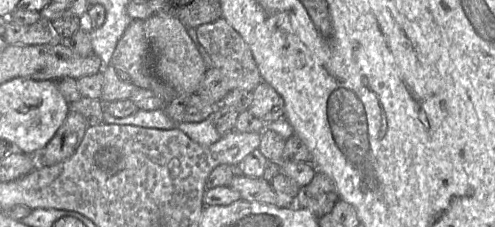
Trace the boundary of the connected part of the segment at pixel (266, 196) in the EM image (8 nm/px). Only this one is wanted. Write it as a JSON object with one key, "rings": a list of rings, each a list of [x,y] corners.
{"rings":[[[234,175],[229,186],[238,191],[241,198],[247,201],[256,201],[275,207],[289,207],[294,205],[295,199],[278,194],[271,183],[264,178]]]}

